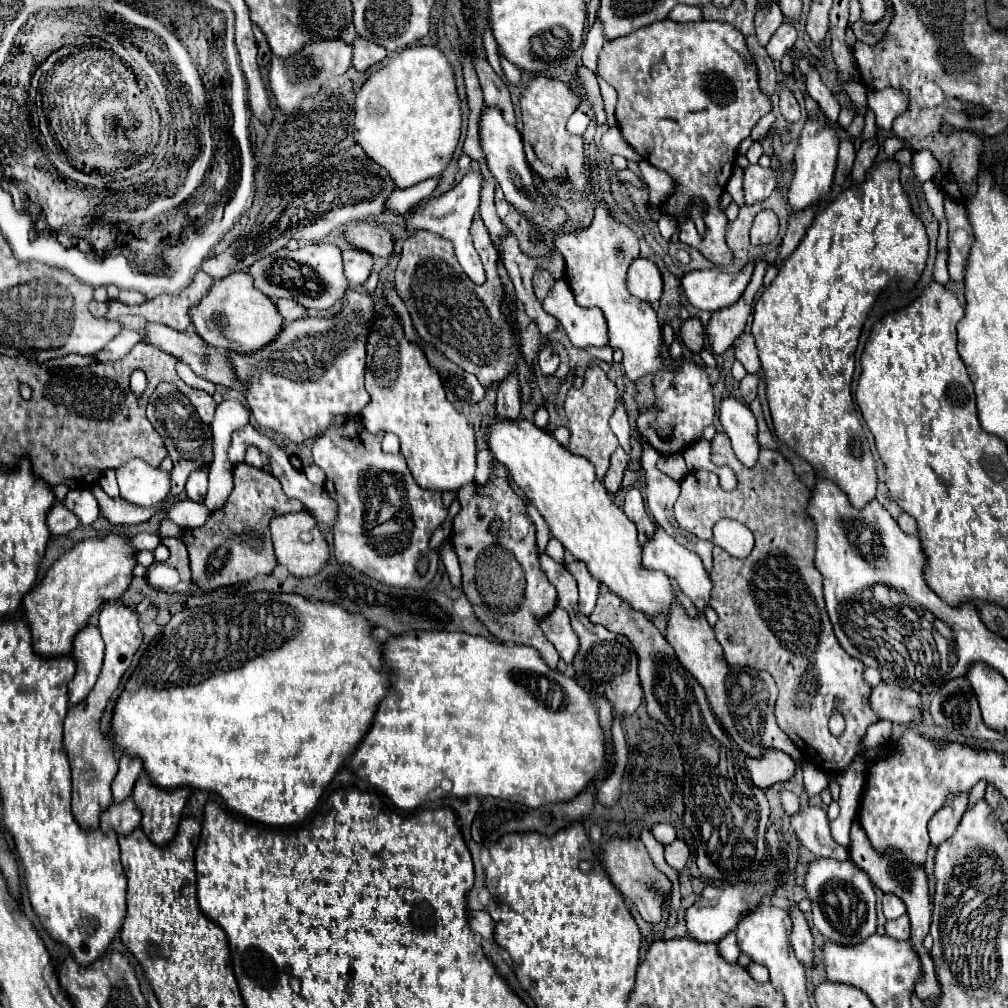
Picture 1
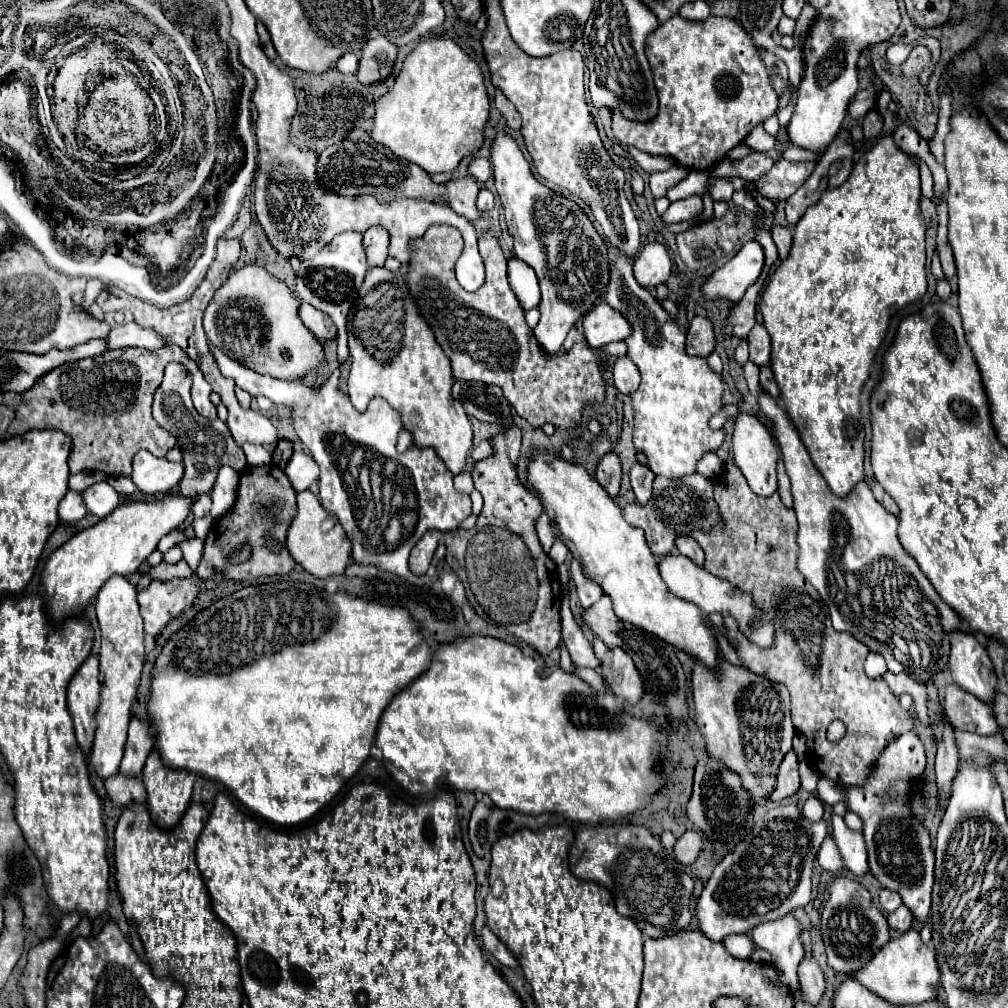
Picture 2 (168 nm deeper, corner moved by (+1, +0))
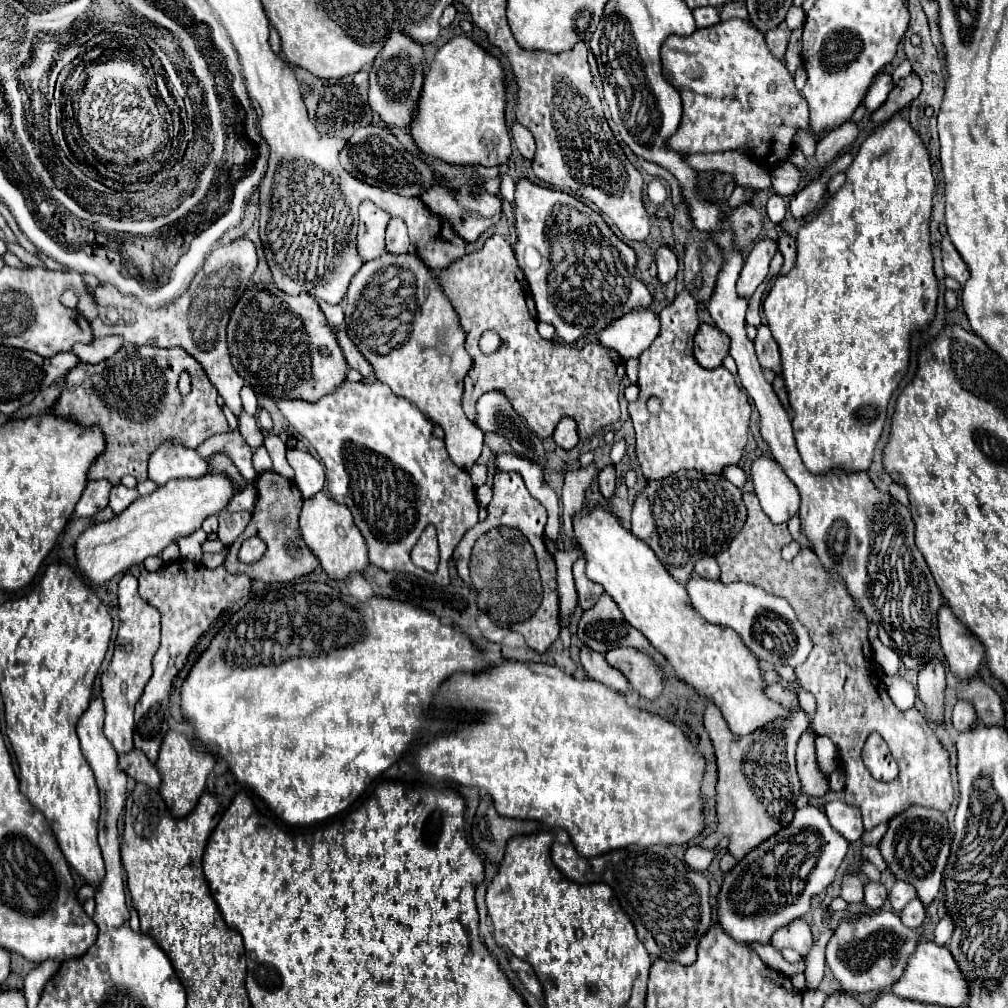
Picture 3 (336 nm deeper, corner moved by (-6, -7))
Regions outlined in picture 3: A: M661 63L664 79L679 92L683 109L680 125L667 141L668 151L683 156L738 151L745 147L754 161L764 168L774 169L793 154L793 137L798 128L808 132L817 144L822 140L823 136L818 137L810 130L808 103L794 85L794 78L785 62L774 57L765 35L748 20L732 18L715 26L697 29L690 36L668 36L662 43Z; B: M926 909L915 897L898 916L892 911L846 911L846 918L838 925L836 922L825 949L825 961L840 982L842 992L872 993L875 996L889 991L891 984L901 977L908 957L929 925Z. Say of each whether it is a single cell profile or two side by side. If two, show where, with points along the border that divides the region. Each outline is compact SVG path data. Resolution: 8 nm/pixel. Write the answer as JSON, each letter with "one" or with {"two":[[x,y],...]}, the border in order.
{"A":"one","B":{"two":[[898,916],[904,924],[911,928],[919,927],[928,918]]}}

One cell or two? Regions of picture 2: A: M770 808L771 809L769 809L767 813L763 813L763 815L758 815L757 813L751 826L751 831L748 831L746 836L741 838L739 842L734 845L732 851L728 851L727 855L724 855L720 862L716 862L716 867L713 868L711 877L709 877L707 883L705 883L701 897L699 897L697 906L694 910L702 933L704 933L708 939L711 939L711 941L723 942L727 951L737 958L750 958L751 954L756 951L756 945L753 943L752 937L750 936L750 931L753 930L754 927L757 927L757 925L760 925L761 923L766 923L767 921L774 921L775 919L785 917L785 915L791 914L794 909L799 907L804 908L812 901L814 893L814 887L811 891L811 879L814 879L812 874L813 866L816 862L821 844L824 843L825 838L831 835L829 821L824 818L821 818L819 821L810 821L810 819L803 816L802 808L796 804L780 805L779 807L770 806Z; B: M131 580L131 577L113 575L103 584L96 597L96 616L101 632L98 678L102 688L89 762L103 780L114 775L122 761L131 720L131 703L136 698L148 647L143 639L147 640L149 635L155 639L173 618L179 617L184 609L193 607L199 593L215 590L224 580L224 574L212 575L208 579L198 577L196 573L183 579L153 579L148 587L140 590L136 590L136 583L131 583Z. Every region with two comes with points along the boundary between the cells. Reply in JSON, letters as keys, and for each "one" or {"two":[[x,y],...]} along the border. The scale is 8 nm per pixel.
{"A":{"two":[[749,934],[745,932],[732,933],[722,941]]},"B":{"two":[[137,590],[136,599],[139,614],[143,619],[143,633],[145,637]]}}

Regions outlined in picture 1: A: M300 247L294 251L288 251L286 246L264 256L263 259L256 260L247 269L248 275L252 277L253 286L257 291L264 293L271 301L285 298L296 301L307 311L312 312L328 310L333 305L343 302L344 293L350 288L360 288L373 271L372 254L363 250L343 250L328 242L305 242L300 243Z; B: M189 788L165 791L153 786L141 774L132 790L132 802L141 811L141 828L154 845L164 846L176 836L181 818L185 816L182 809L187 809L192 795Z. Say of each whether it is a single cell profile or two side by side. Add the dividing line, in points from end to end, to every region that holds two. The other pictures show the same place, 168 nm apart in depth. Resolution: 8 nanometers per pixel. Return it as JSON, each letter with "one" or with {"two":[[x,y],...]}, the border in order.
{"A":{"two":[[341,251],[342,273],[351,287]]},"B":"one"}

